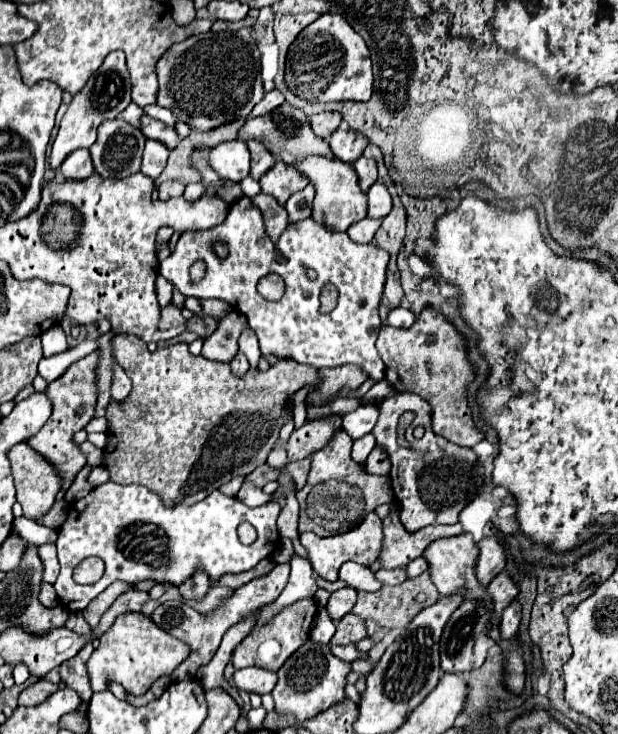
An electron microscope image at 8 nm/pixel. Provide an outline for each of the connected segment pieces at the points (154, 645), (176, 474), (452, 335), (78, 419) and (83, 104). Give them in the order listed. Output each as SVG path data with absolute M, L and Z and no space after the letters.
M125 613L115 619L115 623L101 635L99 647L87 661L87 673L91 681L91 689L107 691L109 683L123 685L131 695L143 695L159 677L169 675L185 657L189 655L189 647L167 635L167 631L159 629L153 621L149 621L143 613Z
M123 333L111 339L111 353L131 377L133 389L123 401L113 399L107 405L105 419L109 423L109 441L103 455L103 467L107 465L109 477L115 483L135 483L155 491L165 507L195 505L229 479L247 475L255 467L263 465L279 439L279 429L283 425L281 405L285 405L299 387L311 385L315 389L319 383L315 367L289 359L271 365L265 373L249 371L243 377L235 377L227 363L215 363L203 355L191 355L187 343L149 351L139 337Z
M423 309L409 329L381 327L377 351L385 363L385 379L391 387L399 393L417 393L431 405L431 423L437 435L461 447L473 447L483 439L483 433L477 431L471 421L471 411L465 399L465 385L473 379L465 341L439 311Z
M87 355L85 359L73 363L59 379L51 381L47 385L47 397L53 405L53 413L49 417L49 421L41 427L41 431L31 437L31 441L27 441L33 449L37 449L45 459L49 459L61 473L63 477L63 487L57 495L57 501L55 505L49 509L49 513L45 517L39 519L41 525L45 527L51 527L51 529L57 529L61 523L64 523L67 513L68 513L68 504L66 501L63 501L63 495L65 491L69 489L73 477L85 467L85 457L83 453L77 449L77 445L73 443L73 433L83 429L89 419L93 417L93 409L95 409L95 401L97 401L97 387L95 387L95 361L97 357L95 355Z
M113 51L105 57L103 65L99 67L99 71L95 71L95 75L87 81L87 85L73 97L67 113L63 115L59 133L57 133L57 137L53 141L53 149L51 149L51 161L49 161L51 167L57 169L61 165L61 161L75 149L91 147L95 143L97 127L105 119L115 119L129 103L131 103L131 77L129 77L129 69L125 63L125 53Z

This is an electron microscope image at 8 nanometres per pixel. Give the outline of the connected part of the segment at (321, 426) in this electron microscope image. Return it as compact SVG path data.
M337 415L307 421L303 427L295 429L287 439L287 459L299 461L309 457L309 453L321 449L339 427L341 427L341 419Z

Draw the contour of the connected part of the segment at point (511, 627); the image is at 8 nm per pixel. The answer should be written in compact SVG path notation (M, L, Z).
M515 599L515 601L503 611L501 625L499 625L501 639L515 639L517 633L519 633L519 623L521 623L521 605L519 605L519 601Z

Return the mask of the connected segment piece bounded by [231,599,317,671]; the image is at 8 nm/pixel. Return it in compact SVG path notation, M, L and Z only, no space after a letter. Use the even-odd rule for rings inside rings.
M303 599L303 601L297 601L295 605L289 605L287 609L283 609L283 613L279 613L275 617L275 621L271 621L271 625L265 625L263 629L253 629L233 651L231 661L233 661L235 669L255 665L255 667L261 667L267 671L277 671L285 663L285 659L291 653L295 653L309 639L309 629L315 619L315 613L317 613L315 601Z

